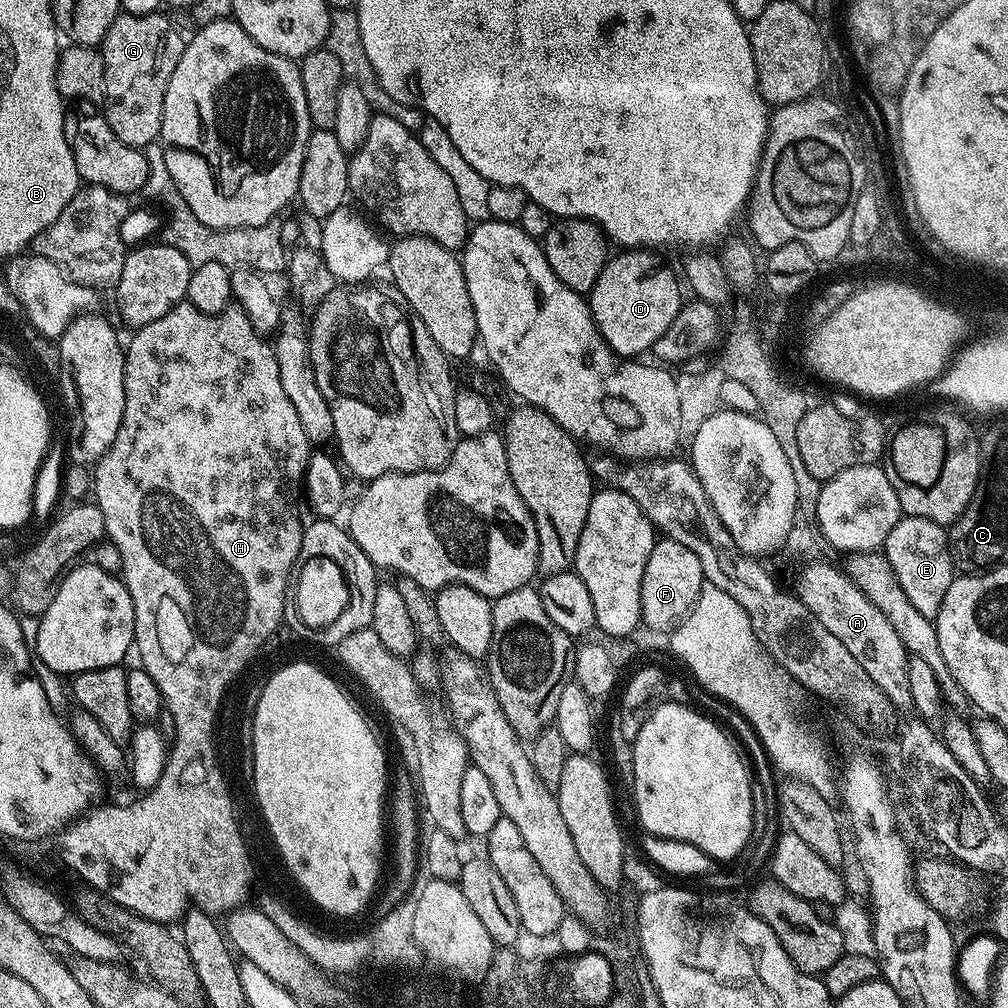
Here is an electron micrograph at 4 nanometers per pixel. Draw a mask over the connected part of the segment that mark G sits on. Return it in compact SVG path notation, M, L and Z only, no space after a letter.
M121 11L120 15L114 18L114 22L110 22L110 30L106 30L98 48L106 66L106 90L102 104L104 121L110 126L110 130L114 130L119 140L126 142L126 146L141 150L148 144L159 141L166 86L170 86L170 74L174 74L174 66L178 66L178 58L182 58L186 43L185 37L180 37L179 30L166 17L160 15L159 11L147 12L144 16Z

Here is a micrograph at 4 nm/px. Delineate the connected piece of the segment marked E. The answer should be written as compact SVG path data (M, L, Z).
M901 515L900 521L886 534L882 555L893 568L898 586L902 588L918 614L934 618L946 598L946 590L954 579L952 555L948 549L945 525L935 524L926 518Z

